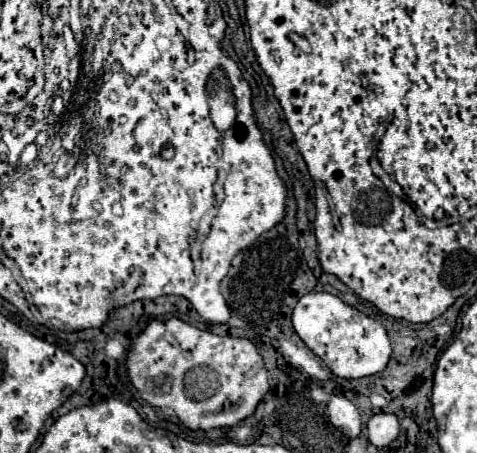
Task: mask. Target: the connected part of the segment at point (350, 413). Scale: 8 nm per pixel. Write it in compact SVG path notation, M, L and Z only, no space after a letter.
M331 397L327 403L327 415L329 415L329 421L347 437L357 437L361 433L359 411L349 399Z

